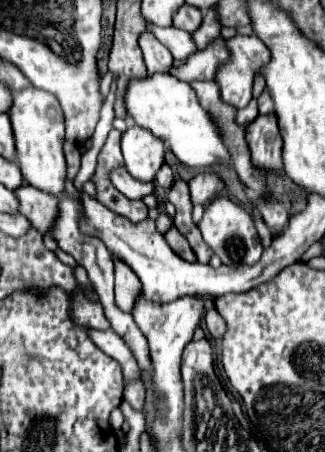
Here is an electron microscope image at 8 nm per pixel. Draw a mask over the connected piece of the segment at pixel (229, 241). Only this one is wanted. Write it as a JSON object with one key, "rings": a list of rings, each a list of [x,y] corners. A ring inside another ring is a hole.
{"rings":[[[216,196],[206,208],[204,216],[198,222],[198,228],[202,232],[204,242],[220,256],[222,264],[226,266],[238,266],[238,264],[256,264],[264,252],[264,246],[260,242],[260,236],[256,232],[256,226],[252,222],[252,216],[234,200],[226,196]]]}

